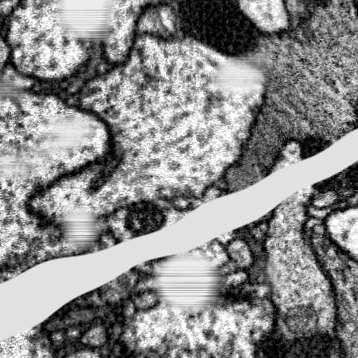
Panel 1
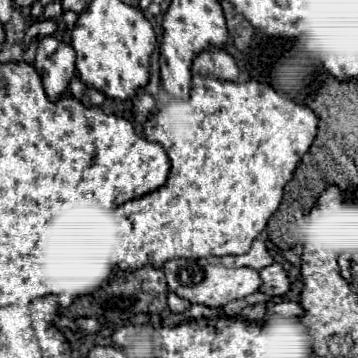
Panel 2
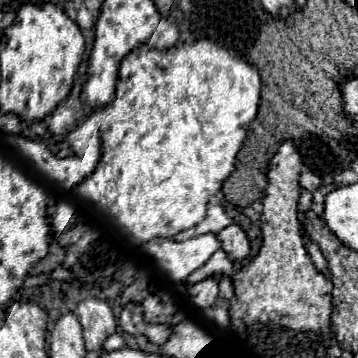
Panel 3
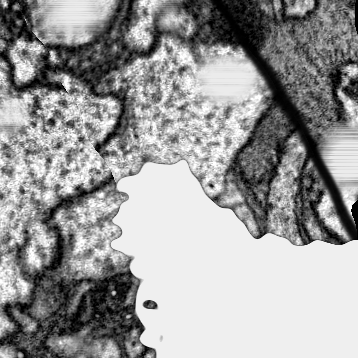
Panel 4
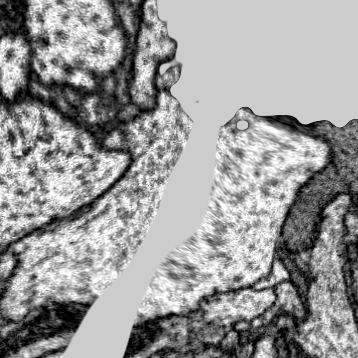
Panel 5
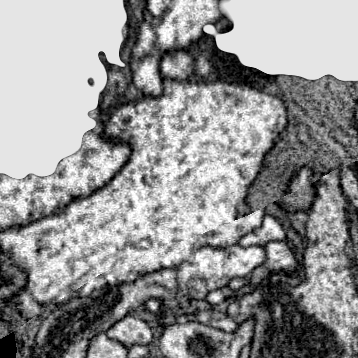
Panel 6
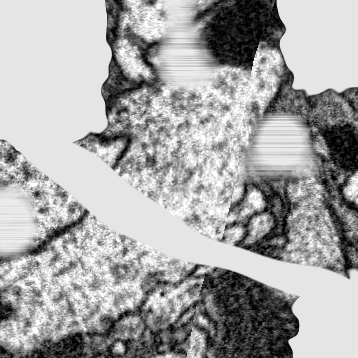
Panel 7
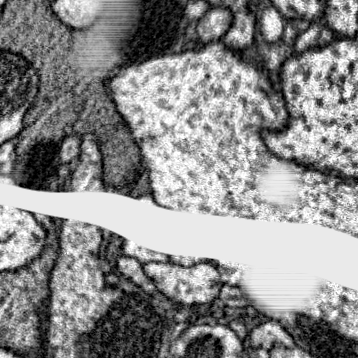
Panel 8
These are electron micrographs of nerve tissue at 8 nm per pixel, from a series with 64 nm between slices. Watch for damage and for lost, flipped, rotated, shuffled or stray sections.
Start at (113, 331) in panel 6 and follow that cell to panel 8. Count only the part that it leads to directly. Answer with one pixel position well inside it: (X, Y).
(271, 333)

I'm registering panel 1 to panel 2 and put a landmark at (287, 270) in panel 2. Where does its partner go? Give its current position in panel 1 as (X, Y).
(249, 246)

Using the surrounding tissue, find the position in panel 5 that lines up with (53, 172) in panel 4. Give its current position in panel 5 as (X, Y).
(28, 206)

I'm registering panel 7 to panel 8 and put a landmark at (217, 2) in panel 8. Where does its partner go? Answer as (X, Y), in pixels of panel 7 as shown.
(153, 41)

